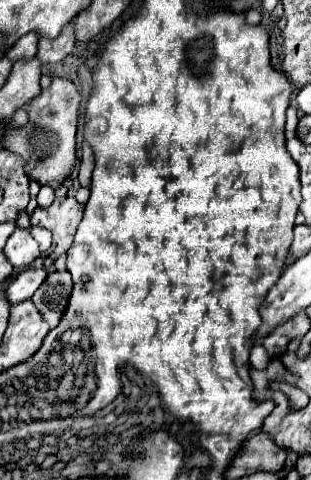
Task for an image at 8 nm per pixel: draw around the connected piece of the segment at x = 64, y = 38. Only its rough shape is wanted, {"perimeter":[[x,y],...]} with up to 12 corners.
{"perimeter":[[73,24],[39,40],[41,64],[63,60],[75,46]]}

